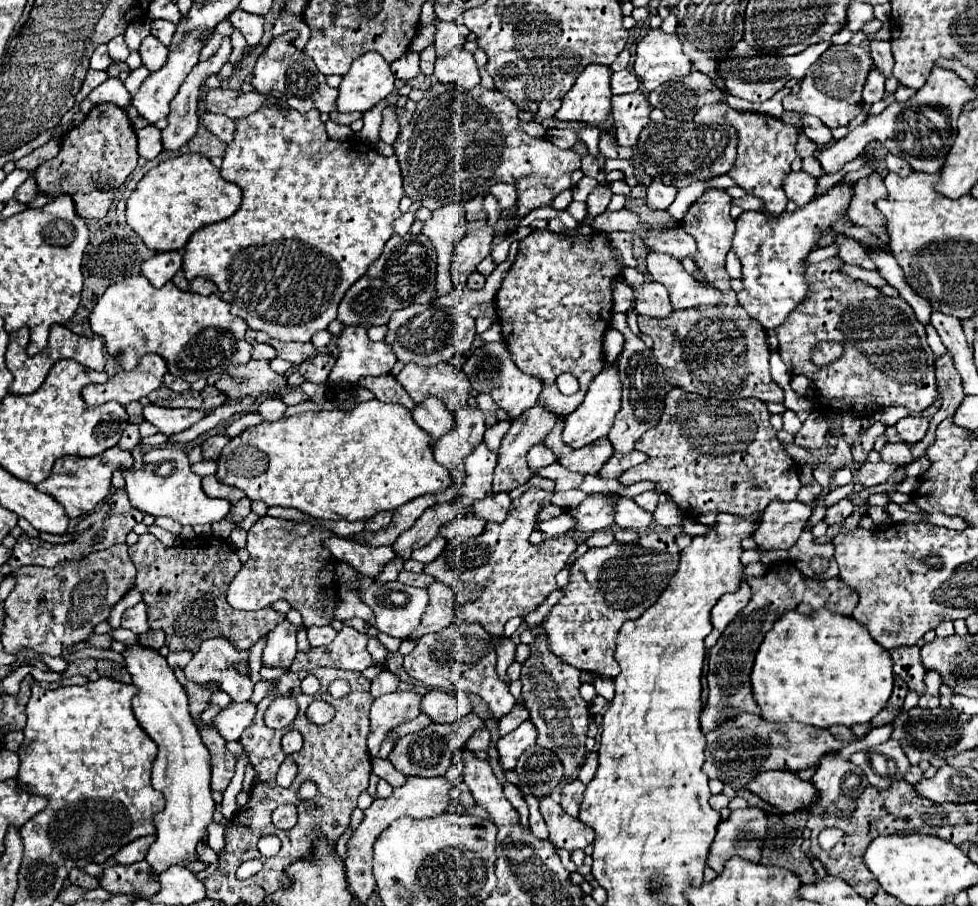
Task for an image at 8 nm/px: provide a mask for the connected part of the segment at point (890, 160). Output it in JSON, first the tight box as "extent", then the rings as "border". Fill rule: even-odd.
{"extent":[885,153,913,177],"border":[[[887,153],[887,157],[885,157],[885,165],[887,165],[889,171],[895,171],[895,173],[901,175],[901,177],[907,177],[907,175],[913,171],[911,165],[905,163],[905,159],[901,159],[901,157],[897,157],[897,155],[891,155],[891,153]]]}

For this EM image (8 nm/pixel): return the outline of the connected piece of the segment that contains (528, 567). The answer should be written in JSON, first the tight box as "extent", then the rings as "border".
{"extent":[437,487,577,635],"border":[[[539,487],[527,489],[511,505],[503,523],[487,523],[483,535],[467,541],[447,541],[437,557],[439,569],[451,569],[465,583],[467,593],[455,593],[455,625],[481,623],[489,635],[503,635],[503,627],[511,617],[535,611],[551,591],[555,591],[555,575],[565,567],[569,555],[577,549],[572,538],[562,535],[540,545],[529,543],[537,511],[547,493]]]}

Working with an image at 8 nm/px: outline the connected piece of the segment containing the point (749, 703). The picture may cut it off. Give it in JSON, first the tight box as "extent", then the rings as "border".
{"extent":[701,563,859,733],"border":[[[781,563],[769,569],[763,577],[747,579],[749,587],[753,589],[753,597],[747,607],[735,617],[733,623],[727,625],[721,639],[709,649],[709,701],[701,713],[701,729],[703,733],[713,731],[723,723],[723,719],[735,719],[739,713],[753,713],[759,715],[759,707],[751,695],[751,669],[755,661],[755,653],[761,645],[765,633],[773,627],[777,619],[783,617],[785,611],[799,611],[799,613],[815,613],[821,607],[827,607],[841,615],[851,615],[855,605],[859,603],[857,591],[849,589],[839,577],[829,581],[815,581],[801,575],[801,571],[793,563]]]}

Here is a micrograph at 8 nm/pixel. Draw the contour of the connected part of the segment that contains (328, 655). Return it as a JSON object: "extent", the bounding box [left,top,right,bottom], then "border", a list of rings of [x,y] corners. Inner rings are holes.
{"extent":[289,627,371,671],"border":[[[351,627],[343,631],[323,647],[311,647],[309,651],[299,651],[289,667],[289,671],[311,671],[315,667],[337,667],[347,671],[363,671],[371,665],[371,655],[367,651],[367,635],[357,633]]]}

